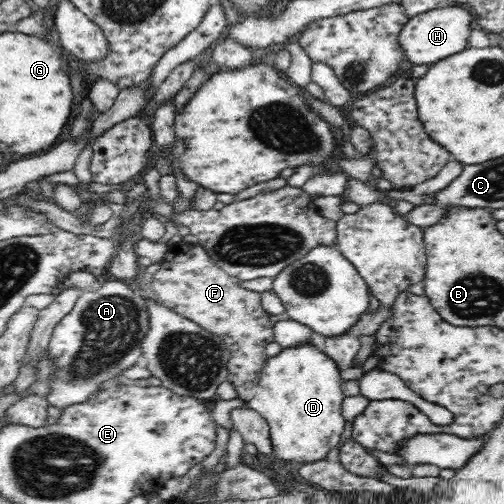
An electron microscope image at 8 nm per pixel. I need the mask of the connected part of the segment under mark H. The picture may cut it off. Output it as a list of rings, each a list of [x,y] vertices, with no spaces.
[[[446,4],[444,7],[428,10],[409,18],[400,31],[398,44],[404,51],[406,62],[410,64],[434,64],[466,50],[467,38],[471,33],[472,15],[458,4]]]

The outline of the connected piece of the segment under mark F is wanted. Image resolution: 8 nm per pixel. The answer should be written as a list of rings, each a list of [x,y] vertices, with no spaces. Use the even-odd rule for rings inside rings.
[[[184,241],[171,245],[161,265],[150,282],[155,301],[220,337],[231,353],[227,380],[235,386],[237,398],[245,402],[254,398],[268,357],[264,346],[275,341],[275,324],[262,307],[261,293],[242,288],[241,281],[219,268],[202,245]]]

